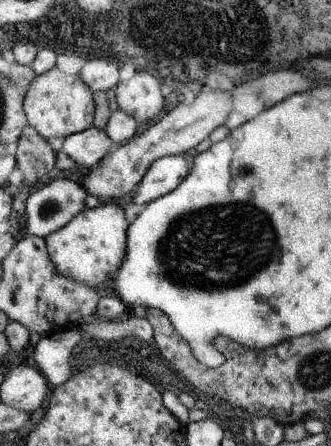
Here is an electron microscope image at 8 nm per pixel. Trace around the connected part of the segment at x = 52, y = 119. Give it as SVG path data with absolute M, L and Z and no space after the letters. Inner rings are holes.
M54 67L33 81L26 99L26 113L32 125L47 140L56 137L69 138L95 126L96 95L83 81L81 74L69 74Z

